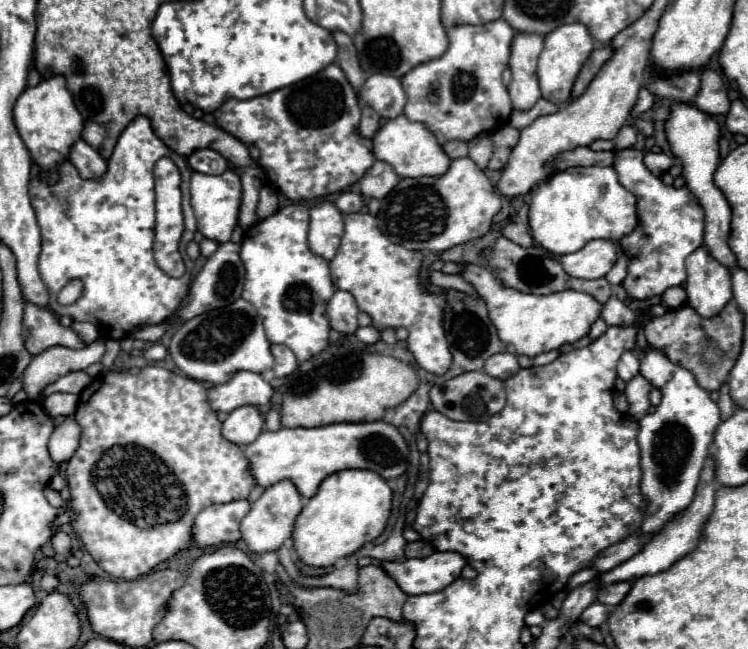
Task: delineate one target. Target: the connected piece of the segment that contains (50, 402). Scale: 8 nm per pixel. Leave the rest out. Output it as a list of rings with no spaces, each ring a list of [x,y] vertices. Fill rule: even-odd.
[[[56,392],[52,396],[48,396],[42,402],[46,414],[50,414],[50,418],[58,418],[58,416],[70,416],[76,412],[78,406],[78,396],[76,394],[64,394],[64,392]]]

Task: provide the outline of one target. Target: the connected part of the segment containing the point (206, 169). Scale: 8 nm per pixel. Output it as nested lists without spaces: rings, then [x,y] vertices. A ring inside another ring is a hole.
[[[210,148],[196,150],[194,154],[190,154],[188,164],[192,166],[192,170],[202,174],[222,174],[228,168],[228,162],[216,150]]]

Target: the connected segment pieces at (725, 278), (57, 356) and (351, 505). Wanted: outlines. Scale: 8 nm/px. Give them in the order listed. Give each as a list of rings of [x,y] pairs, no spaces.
[[[700,246],[686,258],[686,294],[688,304],[702,316],[716,316],[732,300],[732,274],[722,266],[706,246]]]
[[[54,346],[50,350],[44,350],[42,354],[36,354],[30,362],[30,366],[22,374],[24,392],[36,400],[38,394],[58,380],[60,376],[66,376],[68,372],[86,370],[90,364],[100,360],[100,352],[70,352],[70,348]]]
[[[340,470],[326,476],[294,526],[294,548],[302,562],[314,568],[332,566],[336,560],[354,554],[366,542],[376,540],[390,518],[392,490],[388,480],[372,470]]]

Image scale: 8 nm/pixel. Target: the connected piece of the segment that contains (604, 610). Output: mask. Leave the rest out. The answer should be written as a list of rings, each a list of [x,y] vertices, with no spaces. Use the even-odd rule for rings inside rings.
[[[592,602],[592,604],[582,612],[580,620],[582,620],[584,624],[588,624],[588,626],[598,628],[598,626],[602,626],[602,624],[608,620],[608,614],[610,614],[608,606],[604,606],[604,604],[600,604],[600,602]]]

